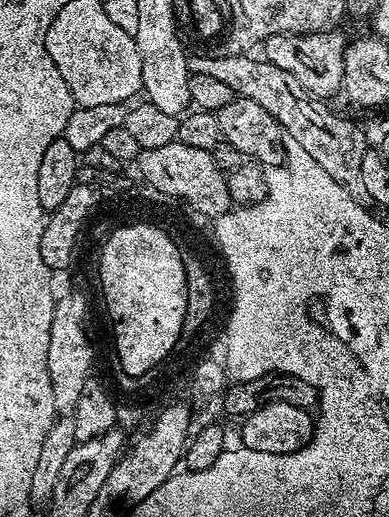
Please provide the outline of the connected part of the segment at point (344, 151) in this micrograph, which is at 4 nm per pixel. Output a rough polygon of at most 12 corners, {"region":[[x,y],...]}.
{"region":[[245,53],[192,54],[274,115],[306,158],[364,200],[364,131],[293,73]]}

